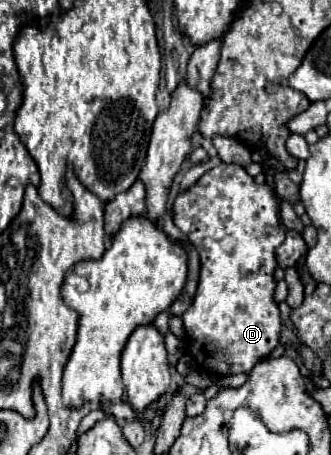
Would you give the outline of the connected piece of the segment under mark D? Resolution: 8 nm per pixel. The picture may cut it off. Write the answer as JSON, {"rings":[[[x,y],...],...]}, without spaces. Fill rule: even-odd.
{"rings":[[[219,164],[205,172],[195,186],[179,194],[173,202],[173,222],[189,238],[201,258],[201,278],[191,308],[181,316],[183,328],[189,336],[187,354],[191,360],[215,374],[249,374],[249,370],[269,356],[279,344],[281,318],[279,306],[273,300],[275,292],[275,248],[285,240],[285,226],[279,220],[279,202],[269,184],[255,184],[255,180],[237,164]]]}

